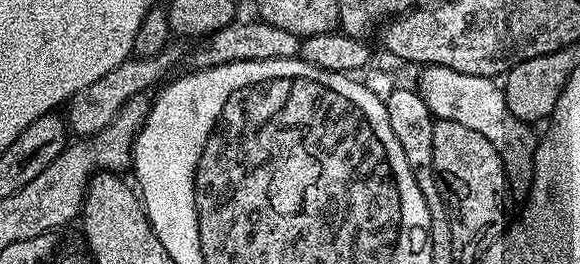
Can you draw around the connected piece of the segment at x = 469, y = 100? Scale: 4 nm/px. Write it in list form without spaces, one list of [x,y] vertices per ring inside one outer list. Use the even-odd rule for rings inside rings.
[[[433,64],[420,72],[423,73],[419,76],[417,90],[425,98],[432,116],[436,120],[461,122],[461,126],[469,126],[469,130],[477,130],[477,134],[489,138],[489,142],[493,142],[493,150],[497,150],[503,163],[512,197],[526,197],[533,182],[537,132],[535,136],[535,128],[530,123],[510,112],[504,89],[490,76],[461,74],[461,70],[453,70],[449,66]]]

